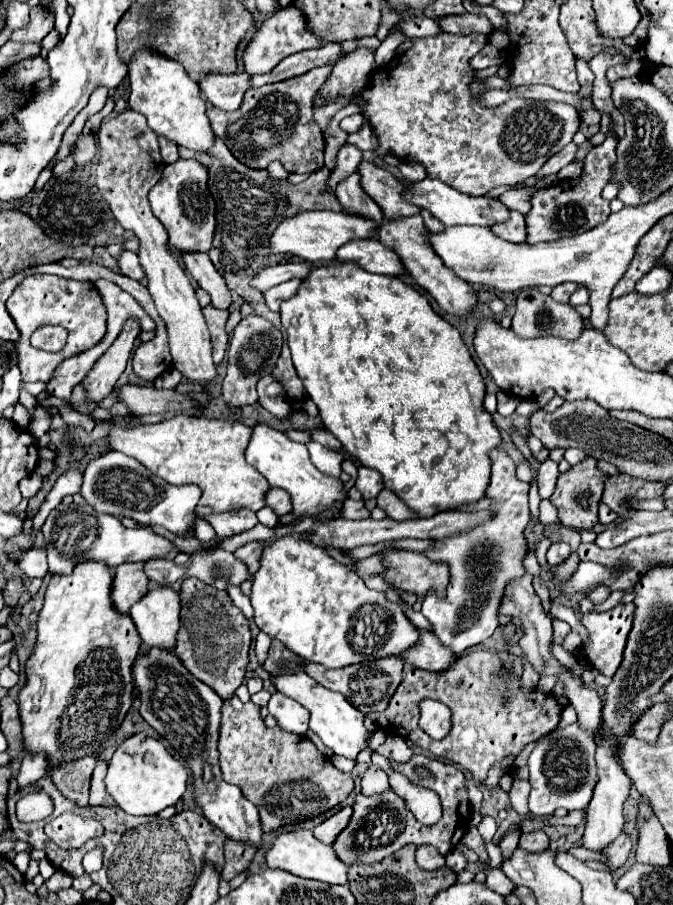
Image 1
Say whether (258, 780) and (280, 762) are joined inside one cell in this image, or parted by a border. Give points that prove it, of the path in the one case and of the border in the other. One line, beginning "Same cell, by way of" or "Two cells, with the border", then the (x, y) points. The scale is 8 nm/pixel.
Same cell, by way of (272, 776)

